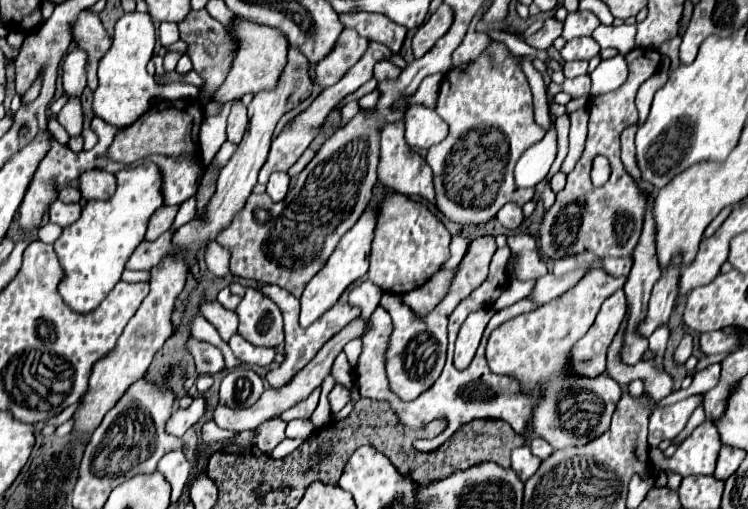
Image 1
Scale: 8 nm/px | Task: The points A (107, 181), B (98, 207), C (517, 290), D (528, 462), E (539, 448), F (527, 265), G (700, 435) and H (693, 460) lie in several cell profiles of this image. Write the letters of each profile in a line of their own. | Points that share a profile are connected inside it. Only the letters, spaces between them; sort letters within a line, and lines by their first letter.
A
B
C
D
E
F
G H

